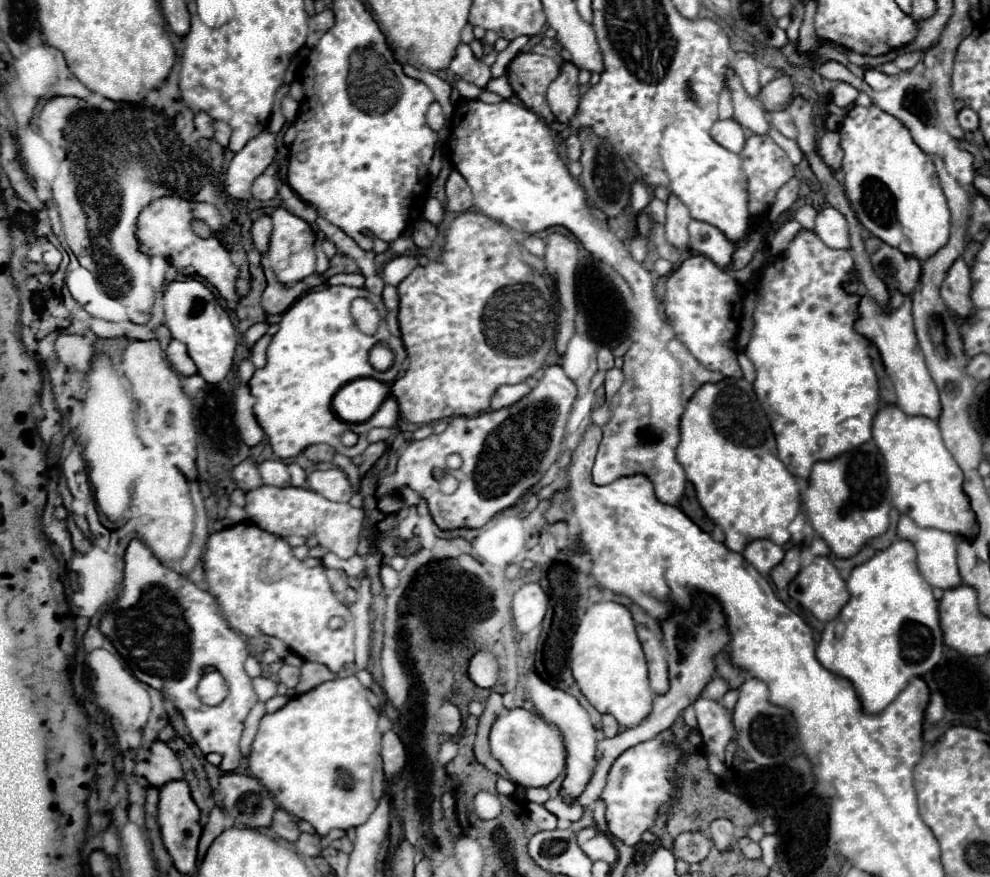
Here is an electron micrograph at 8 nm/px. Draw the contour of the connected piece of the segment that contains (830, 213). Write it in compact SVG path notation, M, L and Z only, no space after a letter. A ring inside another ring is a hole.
M824 207L816 215L816 227L814 227L814 231L824 241L824 245L828 245L832 249L848 249L850 247L846 219L834 207Z

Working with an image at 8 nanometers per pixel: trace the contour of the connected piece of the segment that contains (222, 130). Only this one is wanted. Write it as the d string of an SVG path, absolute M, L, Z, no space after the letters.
M214 121L214 139L222 145L222 147L228 147L228 141L230 141L230 127L228 123L224 121Z

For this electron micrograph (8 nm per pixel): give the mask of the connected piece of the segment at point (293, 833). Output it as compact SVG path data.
M278 809L278 811L276 811L276 815L274 815L272 831L274 831L278 837L282 837L282 839L290 841L290 843L292 843L292 841L296 841L296 839L298 839L298 835L300 835L300 829L296 827L296 819L294 819L290 813L282 811L282 809Z

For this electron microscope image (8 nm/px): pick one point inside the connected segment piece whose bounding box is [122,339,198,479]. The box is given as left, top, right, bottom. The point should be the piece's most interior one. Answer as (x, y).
(165, 411)

